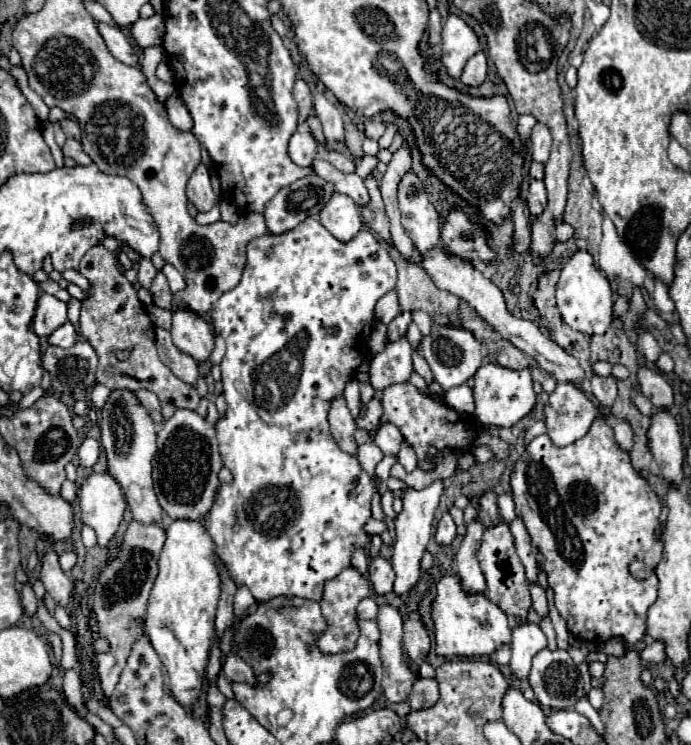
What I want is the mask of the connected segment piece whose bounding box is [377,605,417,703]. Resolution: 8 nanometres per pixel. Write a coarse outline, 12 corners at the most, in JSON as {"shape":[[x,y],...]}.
{"shape":[[381,605],[377,625],[383,661],[383,693],[407,701],[415,673],[407,669],[403,619]]}

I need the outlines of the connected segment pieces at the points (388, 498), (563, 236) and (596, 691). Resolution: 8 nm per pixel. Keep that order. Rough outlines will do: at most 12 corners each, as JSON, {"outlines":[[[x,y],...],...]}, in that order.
{"outlines":[[[387,491],[380,500],[384,514],[397,515],[393,509],[395,492]],[[557,221],[555,239],[567,241],[573,237],[573,227]],[[603,683],[587,693],[589,703],[595,709],[601,709],[603,703]]]}

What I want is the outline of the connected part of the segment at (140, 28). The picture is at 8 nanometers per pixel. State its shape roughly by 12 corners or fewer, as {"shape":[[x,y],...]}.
{"shape":[[139,19],[131,35],[139,47],[163,43],[163,21]]}

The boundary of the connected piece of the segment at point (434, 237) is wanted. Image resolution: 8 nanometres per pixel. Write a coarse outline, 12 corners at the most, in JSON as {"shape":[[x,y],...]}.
{"shape":[[413,171],[399,183],[403,229],[419,253],[441,217]]}

